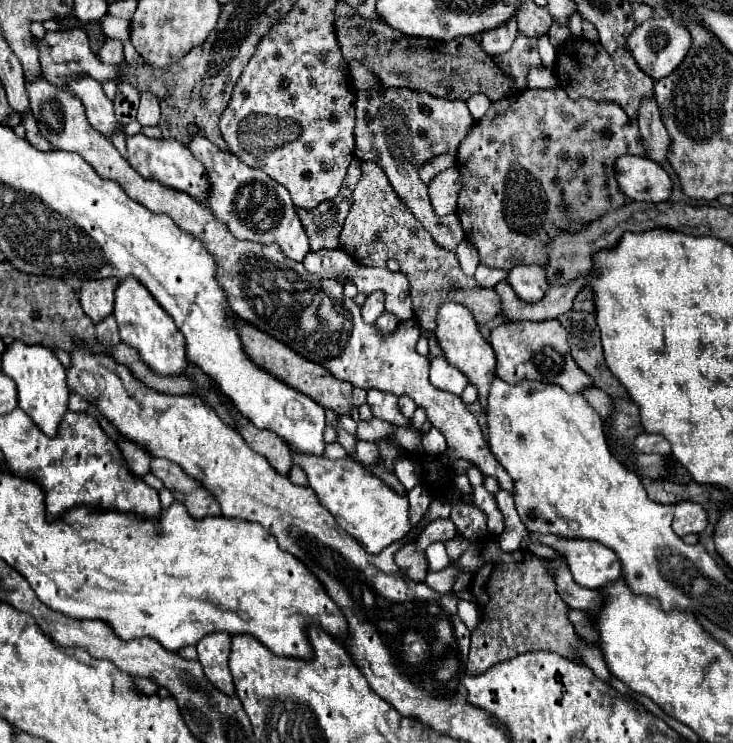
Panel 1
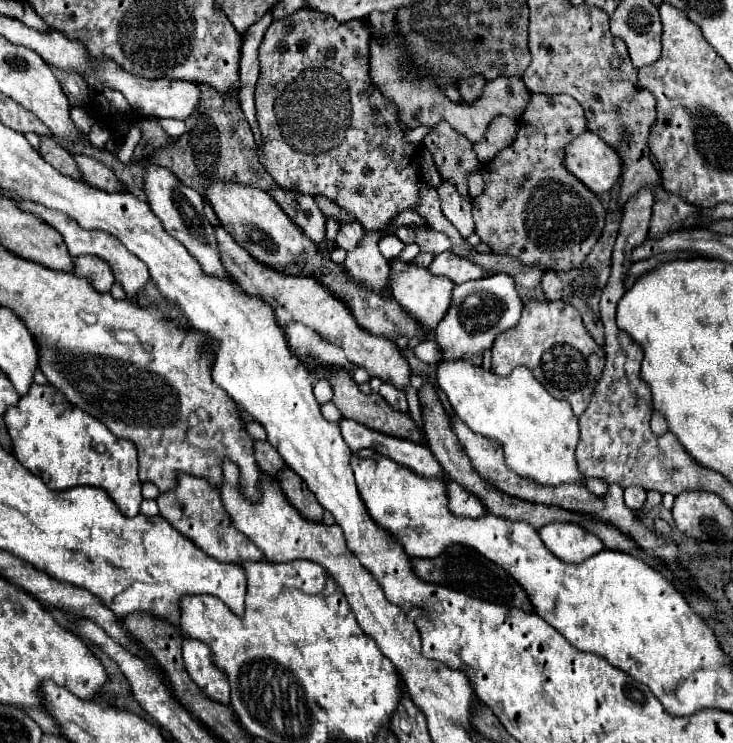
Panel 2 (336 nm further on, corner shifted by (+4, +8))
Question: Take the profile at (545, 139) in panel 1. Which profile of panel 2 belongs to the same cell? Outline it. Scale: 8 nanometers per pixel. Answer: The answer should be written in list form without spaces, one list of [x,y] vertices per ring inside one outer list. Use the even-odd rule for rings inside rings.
[[[532,95],[528,107],[522,113],[522,119],[518,119],[518,135],[516,135],[516,139],[510,143],[510,147],[500,151],[492,161],[488,161],[488,163],[484,163],[480,167],[480,175],[482,175],[486,185],[484,185],[484,193],[478,195],[472,201],[472,213],[474,213],[474,223],[476,223],[476,235],[480,235],[482,243],[486,243],[492,249],[492,253],[496,253],[496,255],[510,255],[510,257],[516,257],[518,261],[522,261],[524,265],[530,265],[530,267],[536,265],[540,269],[552,269],[556,273],[560,273],[560,271],[566,273],[566,271],[578,267],[586,259],[586,255],[590,253],[590,249],[594,247],[598,237],[602,235],[602,229],[604,229],[604,223],[606,223],[606,209],[602,207],[602,203],[596,197],[596,193],[592,193],[582,181],[578,181],[564,165],[564,149],[566,149],[566,145],[572,143],[578,135],[582,135],[586,131],[588,131],[588,119],[584,115],[584,109],[576,103],[576,99],[572,99],[570,95]]]

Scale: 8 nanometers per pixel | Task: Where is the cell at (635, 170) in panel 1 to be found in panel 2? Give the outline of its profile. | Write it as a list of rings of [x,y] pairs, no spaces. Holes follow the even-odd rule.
[[[592,131],[582,133],[566,147],[566,167],[596,195],[606,193],[622,177],[624,163],[616,149]]]

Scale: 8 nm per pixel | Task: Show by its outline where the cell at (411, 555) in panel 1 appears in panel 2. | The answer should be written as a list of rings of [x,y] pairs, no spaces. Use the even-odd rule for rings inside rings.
[[[452,545],[452,547],[448,547],[448,551],[440,553],[438,557],[432,557],[432,559],[414,557],[414,559],[410,559],[410,563],[412,563],[412,571],[416,573],[416,577],[420,577],[426,583],[436,583],[436,585],[442,585],[442,587],[448,587],[454,591],[468,593],[470,597],[476,597],[476,599],[496,601],[496,605],[516,607],[526,613],[534,613],[534,607],[532,607],[526,591],[520,587],[520,583],[504,567],[488,561],[484,555],[480,555],[478,551],[474,551],[466,545]]]

